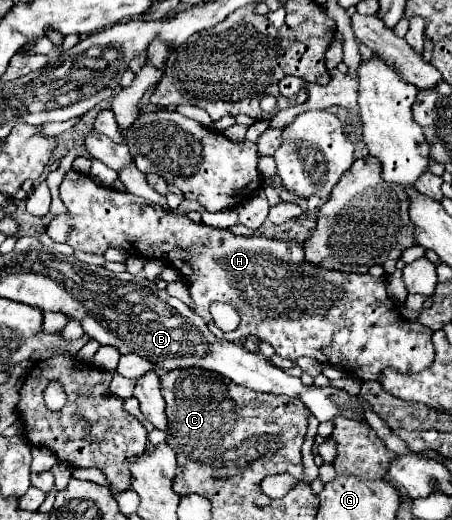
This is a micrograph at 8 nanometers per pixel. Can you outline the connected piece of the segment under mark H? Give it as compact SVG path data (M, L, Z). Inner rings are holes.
M70 169L60 185L60 197L68 211L52 219L46 233L58 241L68 243L74 249L88 251L94 255L104 255L106 249L122 249L128 255L144 257L144 259L162 259L172 269L176 269L188 283L192 283L192 299L196 303L196 315L200 315L208 329L222 337L224 341L238 343L242 337L254 335L262 341L270 343L274 351L290 361L298 357L312 357L320 363L336 365L346 373L356 375L362 381L376 381L384 367L394 367L400 373L416 373L432 365L434 361L434 345L432 345L432 329L420 323L406 321L398 315L398 309L386 293L386 271L384 267L372 267L368 273L342 273L328 271L308 261L300 261L302 243L296 239L280 241L268 239L264 235L232 235L226 229L214 229L202 223L188 219L186 215L168 213L160 205L144 203L140 197L130 193L120 193L116 189L104 187L96 183L92 177ZM212 301L222 301L232 305L240 315L240 325L232 333L222 333L208 311Z

